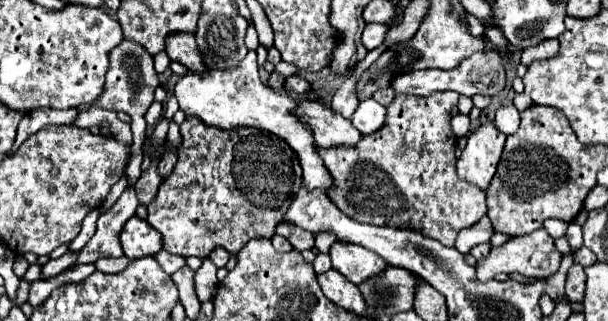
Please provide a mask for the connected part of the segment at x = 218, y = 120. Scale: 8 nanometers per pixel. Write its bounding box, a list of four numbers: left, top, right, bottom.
[176,50,332,192]

